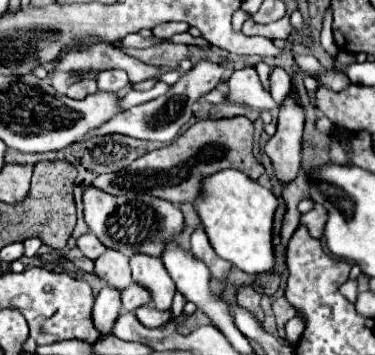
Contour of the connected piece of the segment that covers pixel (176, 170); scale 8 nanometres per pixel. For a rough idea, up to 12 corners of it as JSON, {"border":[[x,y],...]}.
{"border":[[247,117],[197,121],[93,179],[109,193],[193,203],[201,179],[263,175]]}

